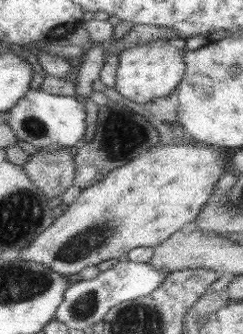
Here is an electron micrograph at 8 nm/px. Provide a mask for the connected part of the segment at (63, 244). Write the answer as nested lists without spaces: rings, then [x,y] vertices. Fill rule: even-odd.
[[[173,144],[173,145],[162,145],[159,147],[150,148],[144,150],[143,153],[138,154],[134,159],[130,160],[127,164],[112,169],[105,176],[103,176],[97,182],[94,182],[91,187],[81,191],[80,196],[69,205],[68,209],[64,210],[62,215],[54,220],[54,223],[46,231],[42,231],[28,247],[20,249],[19,259],[26,261],[33,261],[36,263],[44,264],[49,267],[52,271],[64,276],[69,276],[79,271],[82,271],[86,267],[97,266],[102,261],[107,259],[123,259],[131,249],[135,247],[154,247],[160,245],[165,239],[168,239],[176,231],[180,231],[187,223],[192,223],[198,219],[198,215],[202,213],[202,207],[208,203],[208,199],[212,198],[214,191],[217,189],[216,183],[220,181],[220,177],[227,173],[224,168],[226,165],[226,159],[221,153],[220,147],[208,146],[206,144]]]

